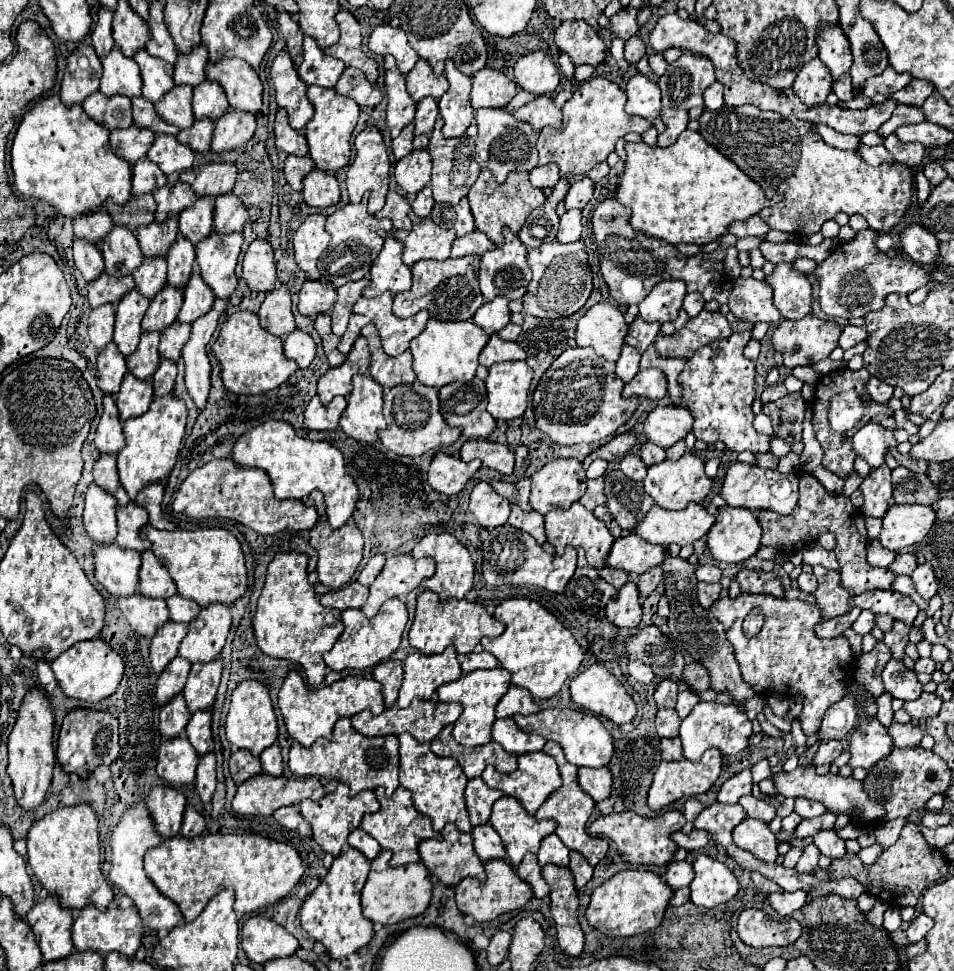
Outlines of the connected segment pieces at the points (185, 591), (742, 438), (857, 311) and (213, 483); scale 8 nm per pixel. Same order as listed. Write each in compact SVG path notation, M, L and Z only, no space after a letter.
M150 524L142 530L142 534L152 542L152 552L156 558L168 568L174 584L178 586L178 594L196 600L200 608L208 604L224 604L232 606L238 598L244 596L248 588L248 574L244 566L244 554L240 542L222 528L200 528L200 530L156 530Z
M748 332L732 334L730 338L706 344L696 352L680 374L684 388L682 406L694 416L694 436L706 444L722 440L726 448L742 452L768 452L770 436L758 434L754 428L754 362L744 356L744 346L750 340Z
M866 228L856 232L856 236L848 242L838 244L828 260L822 260L816 264L814 276L818 280L818 302L824 314L830 318L858 318L866 316L866 312L880 310L884 306L884 298L890 292L896 294L910 294L918 290L920 286L928 284L926 270L912 262L912 260L900 260L900 258L888 258L876 248L880 232Z
M216 458L210 460L208 464L204 464L202 468L196 468L178 488L176 498L172 502L172 510L186 514L190 518L228 518L228 520L236 520L260 534L276 534L284 528L292 528L292 530L310 530L316 524L316 508L314 506L306 506L302 500L276 500L274 496L274 488L272 482L268 480L268 474L260 468L240 468L240 464L236 466L232 458Z

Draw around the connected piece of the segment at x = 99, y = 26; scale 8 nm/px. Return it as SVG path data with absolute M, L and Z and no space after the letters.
M100 8L98 22L92 32L92 46L100 58L106 56L106 52L112 52L114 38L112 38L112 12L108 8Z

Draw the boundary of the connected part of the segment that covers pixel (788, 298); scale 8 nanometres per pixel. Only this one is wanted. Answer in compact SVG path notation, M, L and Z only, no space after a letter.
M776 264L772 276L766 276L766 282L774 288L774 306L780 310L782 318L786 320L800 320L810 312L812 302L812 286L808 278L792 268L792 264Z

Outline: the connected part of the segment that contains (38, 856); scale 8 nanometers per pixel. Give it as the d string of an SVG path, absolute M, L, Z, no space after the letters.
M88 804L80 806L62 806L40 820L36 820L28 832L28 864L32 874L40 884L60 898L60 904L66 908L84 908L96 904L104 910L114 898L112 888L102 876L100 870L100 836L96 812Z

